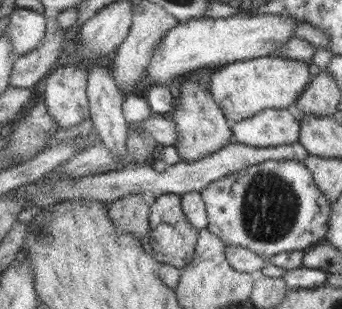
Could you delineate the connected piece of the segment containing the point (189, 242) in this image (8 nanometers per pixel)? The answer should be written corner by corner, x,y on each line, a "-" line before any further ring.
161,194
159,197
150,200
149,208
148,224
150,231
158,224
164,223
174,228
186,242
184,256
180,256
180,258
168,258
168,256
156,258
154,256
154,258
159,263
174,265
176,268
183,269
192,260
199,230
192,228
184,218
181,210
181,195

